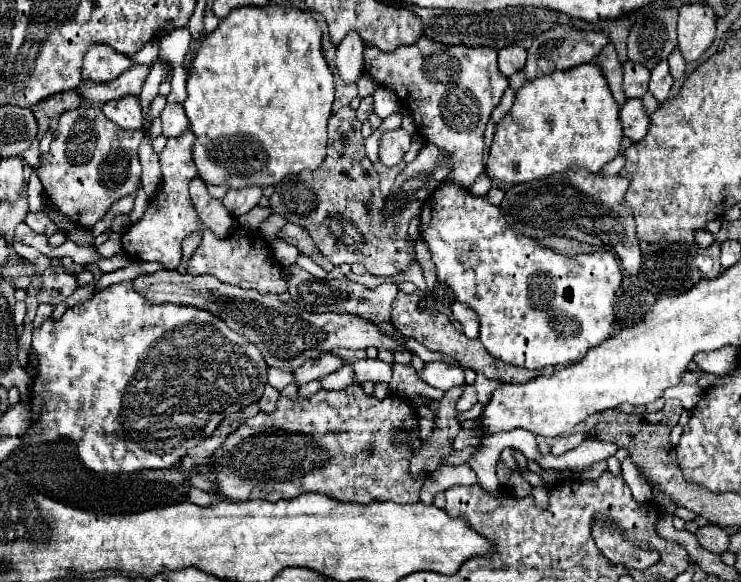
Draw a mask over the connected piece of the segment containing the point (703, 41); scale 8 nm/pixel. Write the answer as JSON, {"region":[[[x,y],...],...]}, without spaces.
{"region":[[[684,4],[678,16],[678,48],[686,62],[698,60],[714,42],[716,14],[706,4]]]}

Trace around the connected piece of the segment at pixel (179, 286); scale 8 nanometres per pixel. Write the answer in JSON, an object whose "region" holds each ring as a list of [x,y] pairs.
{"region":[[[158,270],[150,276],[140,276],[134,280],[136,292],[146,296],[156,304],[184,304],[204,308],[218,318],[222,318],[234,332],[246,336],[248,342],[256,344],[268,366],[282,370],[296,370],[310,358],[320,356],[336,348],[370,348],[396,350],[404,348],[392,336],[382,334],[374,324],[364,322],[356,314],[314,314],[296,306],[296,302],[286,294],[258,294],[256,290],[244,290],[240,286],[230,286],[214,276],[190,276],[178,274],[176,270]]]}

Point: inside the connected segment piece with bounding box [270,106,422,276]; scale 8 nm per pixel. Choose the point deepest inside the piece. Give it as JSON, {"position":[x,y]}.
{"position":[340,205]}

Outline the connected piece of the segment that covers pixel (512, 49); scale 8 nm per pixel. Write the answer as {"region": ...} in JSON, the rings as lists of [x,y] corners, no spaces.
{"region":[[[506,46],[498,52],[498,68],[506,78],[510,78],[514,72],[520,72],[524,64],[526,64],[526,50],[522,46]]]}

